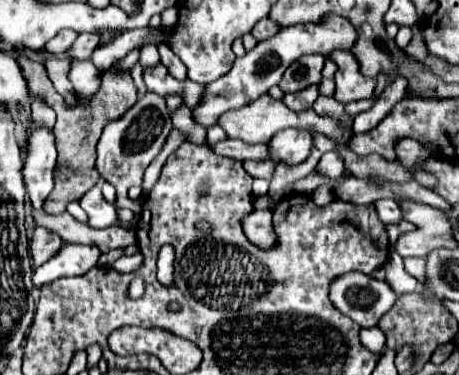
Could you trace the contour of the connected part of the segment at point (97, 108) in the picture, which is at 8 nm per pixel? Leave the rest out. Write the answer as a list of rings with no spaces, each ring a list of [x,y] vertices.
[[[16,50],[16,60],[22,68],[26,84],[30,84],[30,94],[40,98],[42,102],[46,102],[46,106],[50,106],[56,112],[54,138],[56,138],[56,148],[58,148],[58,166],[56,166],[56,186],[54,186],[54,190],[46,202],[46,212],[48,214],[62,214],[62,212],[66,212],[66,206],[70,202],[80,200],[98,182],[98,172],[94,168],[96,144],[100,140],[104,126],[110,120],[118,120],[120,116],[124,116],[134,106],[134,102],[138,100],[136,98],[136,86],[134,86],[132,76],[128,72],[114,74],[112,70],[106,70],[102,74],[100,90],[92,98],[92,104],[88,104],[86,108],[76,106],[76,108],[68,110],[62,102],[62,96],[54,90],[52,82],[48,80],[44,64],[30,60],[22,50]]]

